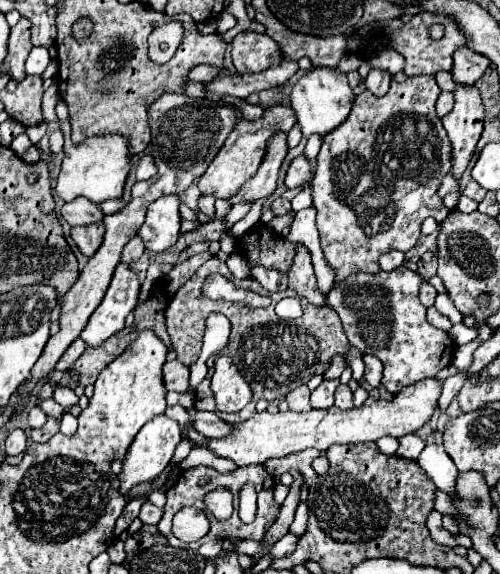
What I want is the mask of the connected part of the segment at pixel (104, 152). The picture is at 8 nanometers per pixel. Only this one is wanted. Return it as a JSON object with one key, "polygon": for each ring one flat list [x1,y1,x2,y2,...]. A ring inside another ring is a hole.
{"polygon":[[61,98,57,102,55,111,64,134,64,161,58,175,56,193,64,201,74,201,76,197,86,197,96,203,106,199,120,199,130,173,130,139,126,139,126,135,120,133,106,133,106,135,88,137,82,143,74,145,71,141,68,107]]}

